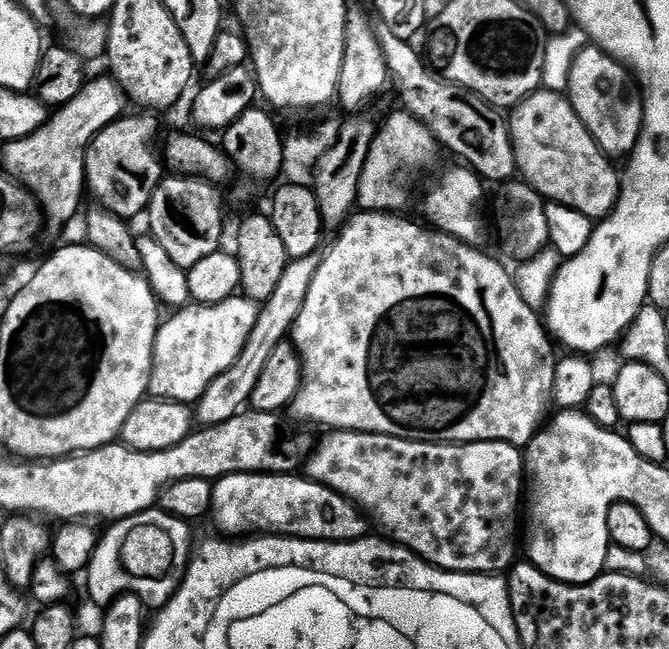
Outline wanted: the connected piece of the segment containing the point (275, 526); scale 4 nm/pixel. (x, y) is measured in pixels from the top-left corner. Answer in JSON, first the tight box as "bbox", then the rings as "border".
{"bbox":[210,472,369,540],"border":[[[231,472],[228,476],[221,476],[219,480],[212,484],[212,506],[210,509],[211,519],[216,519],[216,524],[224,534],[240,534],[243,528],[257,528],[260,534],[275,534],[278,536],[291,536],[298,540],[363,540],[369,535],[368,524],[365,513],[357,508],[352,501],[342,494],[338,494],[333,488],[328,488],[324,484],[319,484],[317,480],[309,480],[304,474],[285,474],[283,472]]]}

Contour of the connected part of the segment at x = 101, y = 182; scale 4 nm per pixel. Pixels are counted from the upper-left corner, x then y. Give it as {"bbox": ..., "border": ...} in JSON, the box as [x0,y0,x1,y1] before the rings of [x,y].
{"bbox":[84,114,160,218],"border":[[[125,114],[101,130],[84,154],[84,179],[87,191],[96,195],[95,203],[114,216],[129,218],[145,211],[150,203],[150,192],[144,189],[144,179],[156,164],[152,147],[156,144],[156,131],[160,124],[155,115],[131,116]]]}

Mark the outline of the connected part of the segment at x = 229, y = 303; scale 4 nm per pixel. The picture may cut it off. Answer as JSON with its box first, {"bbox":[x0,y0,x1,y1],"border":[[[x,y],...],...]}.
{"bbox":[146,294,259,402],"border":[[[237,294],[217,304],[192,302],[171,315],[165,324],[163,321],[157,327],[146,388],[152,391],[149,393],[153,397],[162,400],[192,402],[214,379],[241,359],[244,344],[259,316],[258,304],[243,294]]]}

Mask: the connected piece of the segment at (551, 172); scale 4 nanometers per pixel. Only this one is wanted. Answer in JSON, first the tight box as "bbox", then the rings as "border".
{"bbox":[507,91,621,222],"border":[[[544,91],[530,93],[521,104],[511,109],[507,125],[508,133],[512,136],[512,149],[516,155],[516,171],[522,177],[523,183],[531,186],[545,201],[572,207],[588,216],[591,221],[599,222],[612,213],[612,207],[620,197],[621,177],[612,169],[613,161],[601,152],[576,111],[572,109],[572,101],[567,95],[560,93],[559,96],[556,92]]]}

